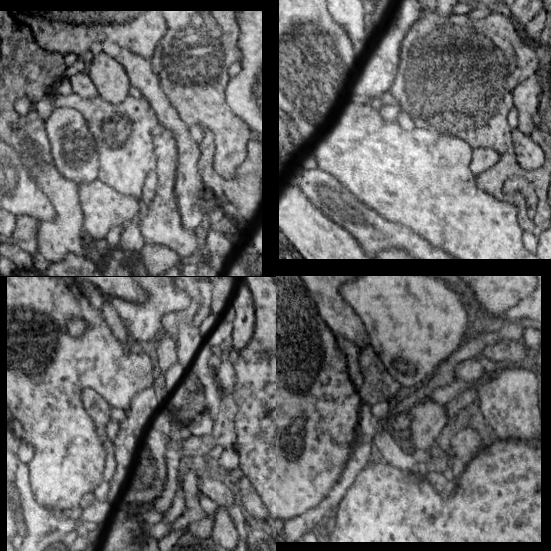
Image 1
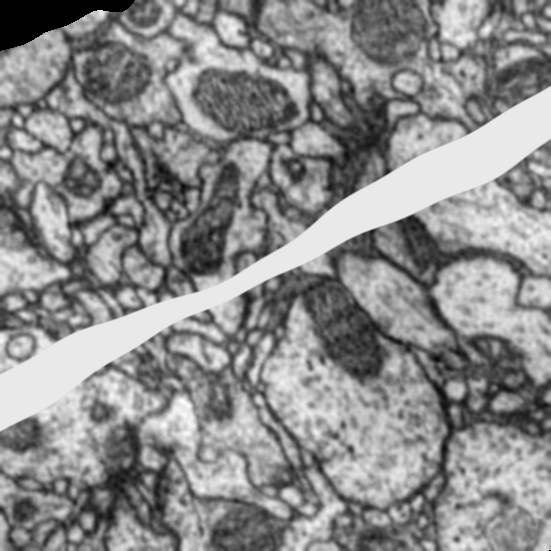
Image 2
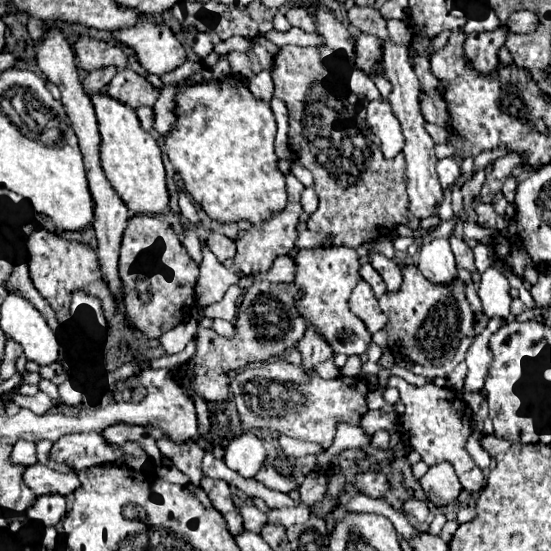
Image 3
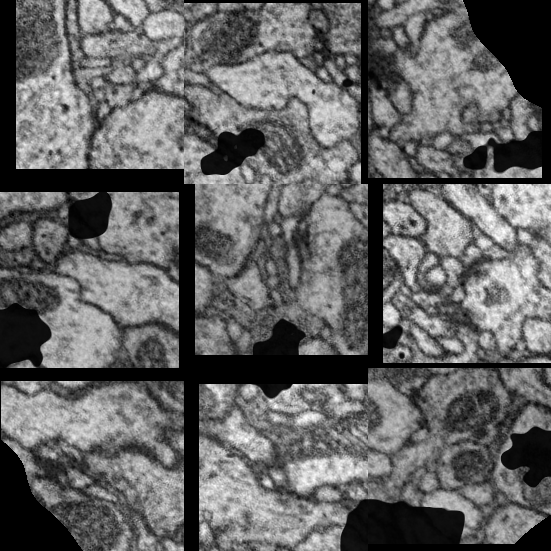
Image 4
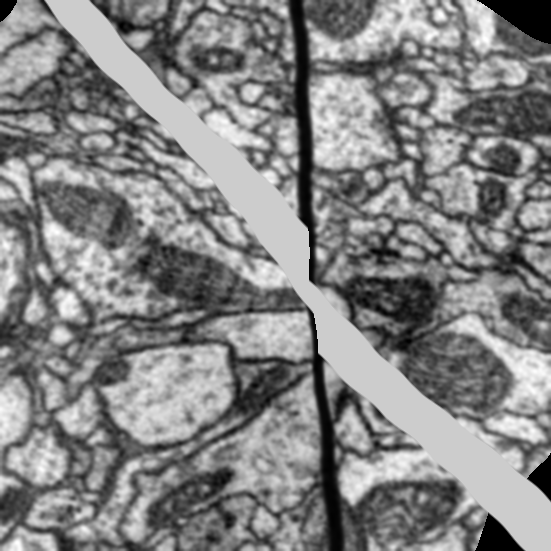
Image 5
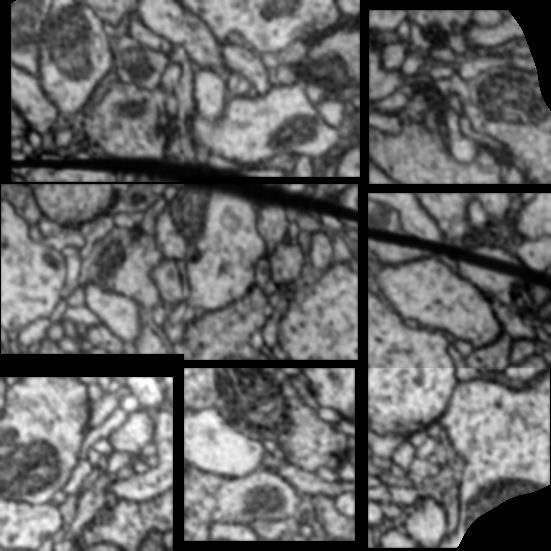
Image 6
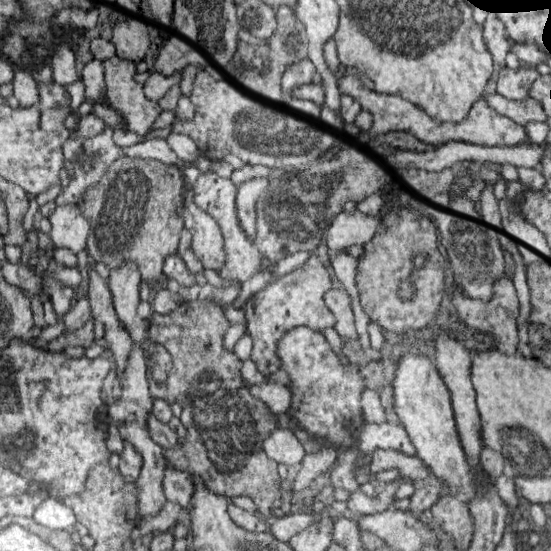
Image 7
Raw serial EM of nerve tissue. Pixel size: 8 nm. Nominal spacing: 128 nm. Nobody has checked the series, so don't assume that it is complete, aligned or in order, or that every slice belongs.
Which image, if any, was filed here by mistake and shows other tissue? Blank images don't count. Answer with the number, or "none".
none

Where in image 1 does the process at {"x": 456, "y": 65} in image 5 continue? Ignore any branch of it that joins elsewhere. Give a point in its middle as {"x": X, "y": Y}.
{"x": 25, "y": 235}

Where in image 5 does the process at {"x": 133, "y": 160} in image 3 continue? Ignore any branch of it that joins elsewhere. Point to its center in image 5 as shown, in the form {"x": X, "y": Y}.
{"x": 293, "y": 335}

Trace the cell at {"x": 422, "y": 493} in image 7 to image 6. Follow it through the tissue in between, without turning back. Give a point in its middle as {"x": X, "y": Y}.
{"x": 522, "y": 349}

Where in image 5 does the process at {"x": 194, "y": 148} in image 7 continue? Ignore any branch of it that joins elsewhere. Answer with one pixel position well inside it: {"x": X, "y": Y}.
{"x": 486, "y": 195}

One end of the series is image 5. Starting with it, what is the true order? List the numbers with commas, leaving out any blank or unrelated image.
5, 1, 2, 4, 6, 3, 7

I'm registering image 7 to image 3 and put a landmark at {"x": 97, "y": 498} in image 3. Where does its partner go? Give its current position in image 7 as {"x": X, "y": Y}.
{"x": 460, "y": 83}

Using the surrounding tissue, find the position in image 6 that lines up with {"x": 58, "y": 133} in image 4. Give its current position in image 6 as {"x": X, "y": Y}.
{"x": 483, "y": 424}

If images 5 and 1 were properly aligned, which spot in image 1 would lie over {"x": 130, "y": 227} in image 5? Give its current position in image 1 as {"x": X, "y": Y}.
{"x": 278, "y": 422}

